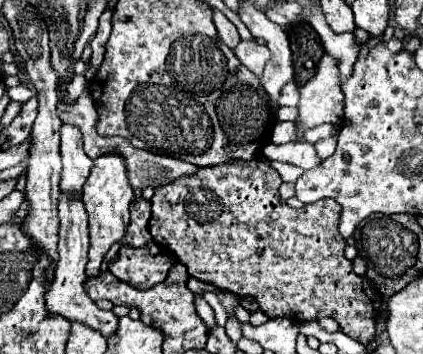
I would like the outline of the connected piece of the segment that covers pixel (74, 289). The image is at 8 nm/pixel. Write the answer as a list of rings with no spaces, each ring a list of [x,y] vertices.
[[[62,192],[58,198],[58,216],[60,216],[60,242],[58,242],[58,254],[60,260],[54,266],[54,280],[46,290],[46,310],[50,316],[64,316],[68,322],[80,322],[92,330],[98,330],[104,338],[112,336],[112,330],[116,330],[118,316],[114,312],[100,310],[86,294],[84,280],[86,280],[86,262],[88,262],[88,214],[84,210],[84,204],[74,194]]]

